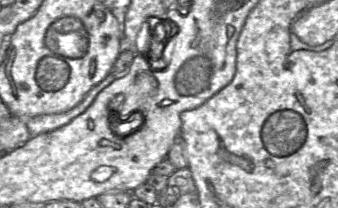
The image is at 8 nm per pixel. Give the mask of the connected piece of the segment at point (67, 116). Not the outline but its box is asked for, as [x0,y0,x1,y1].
[22,70,121,137]

